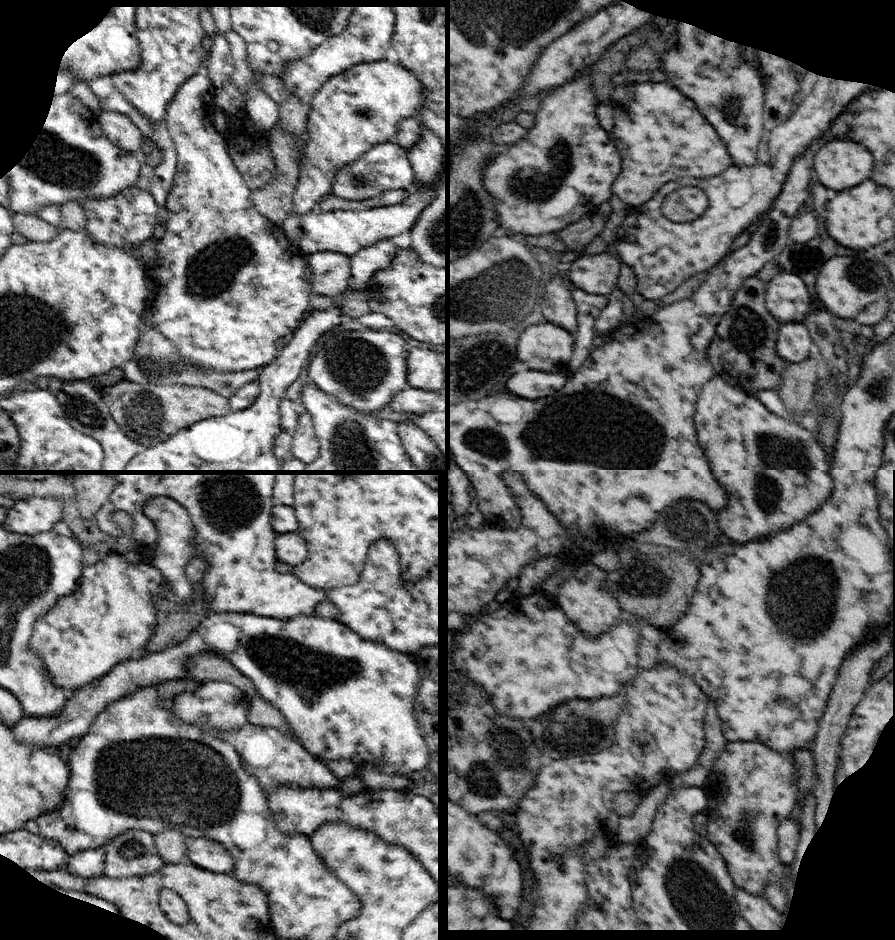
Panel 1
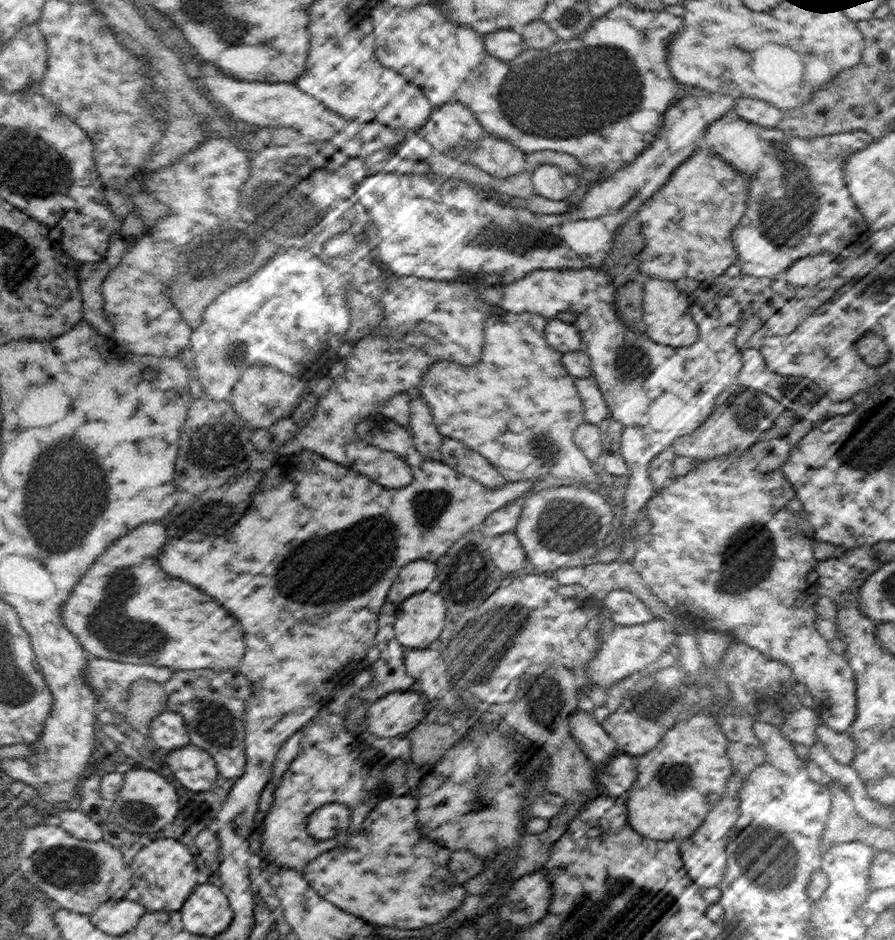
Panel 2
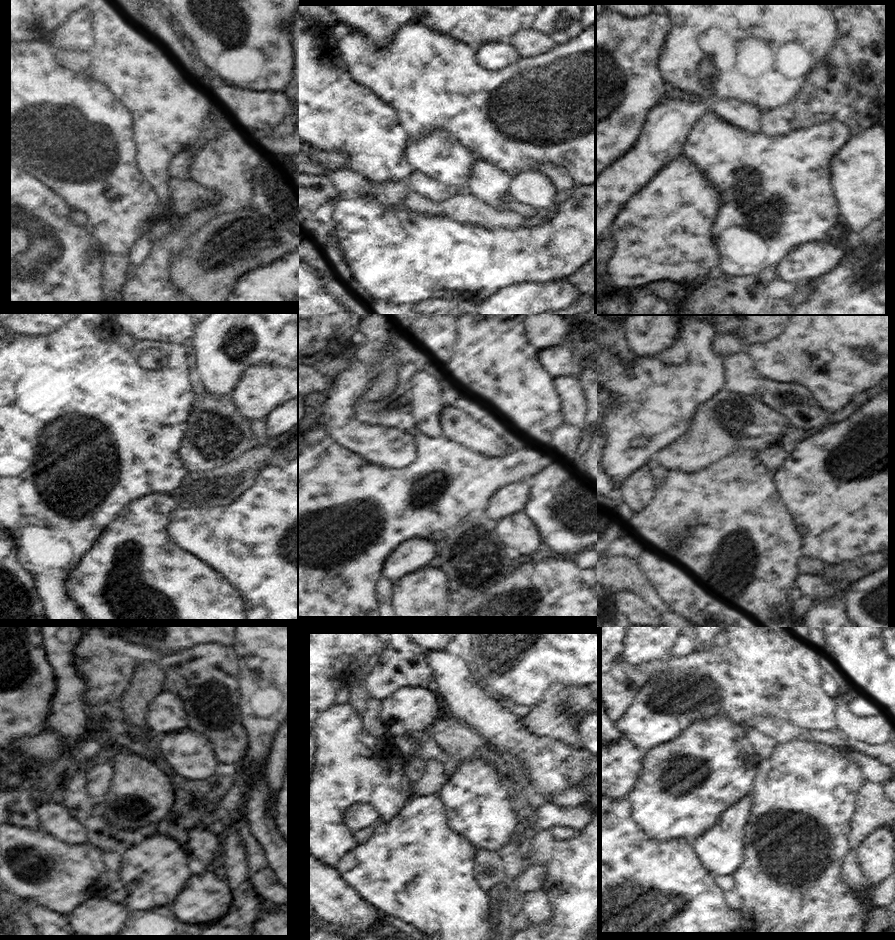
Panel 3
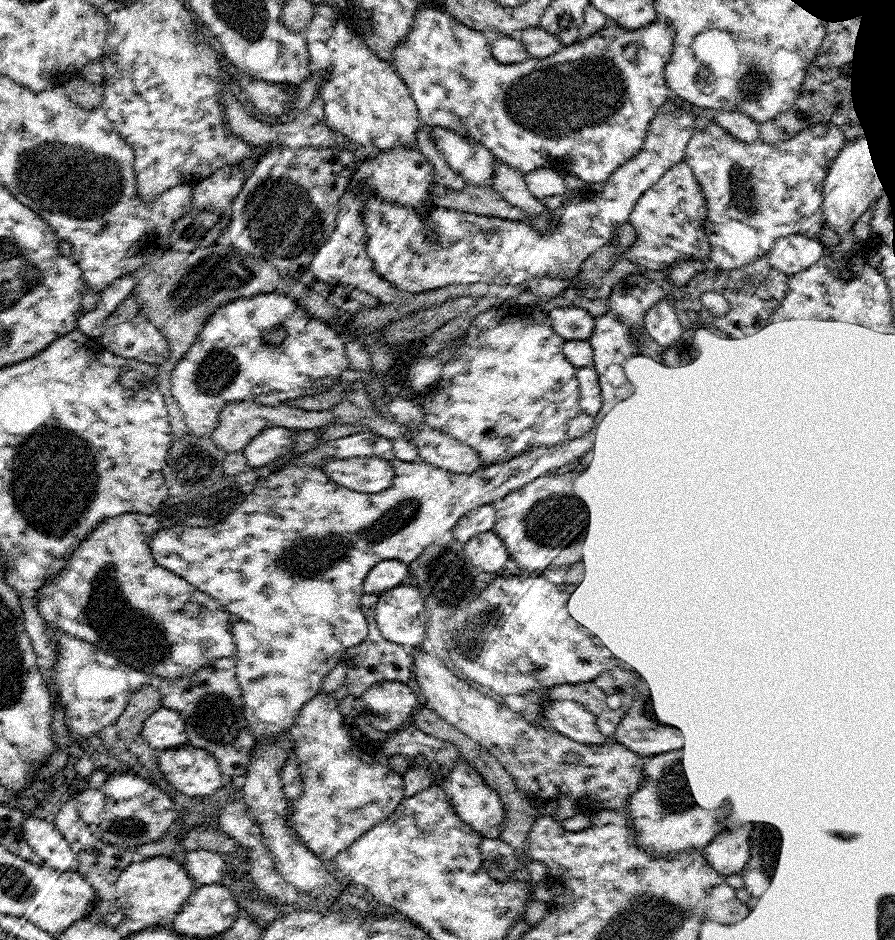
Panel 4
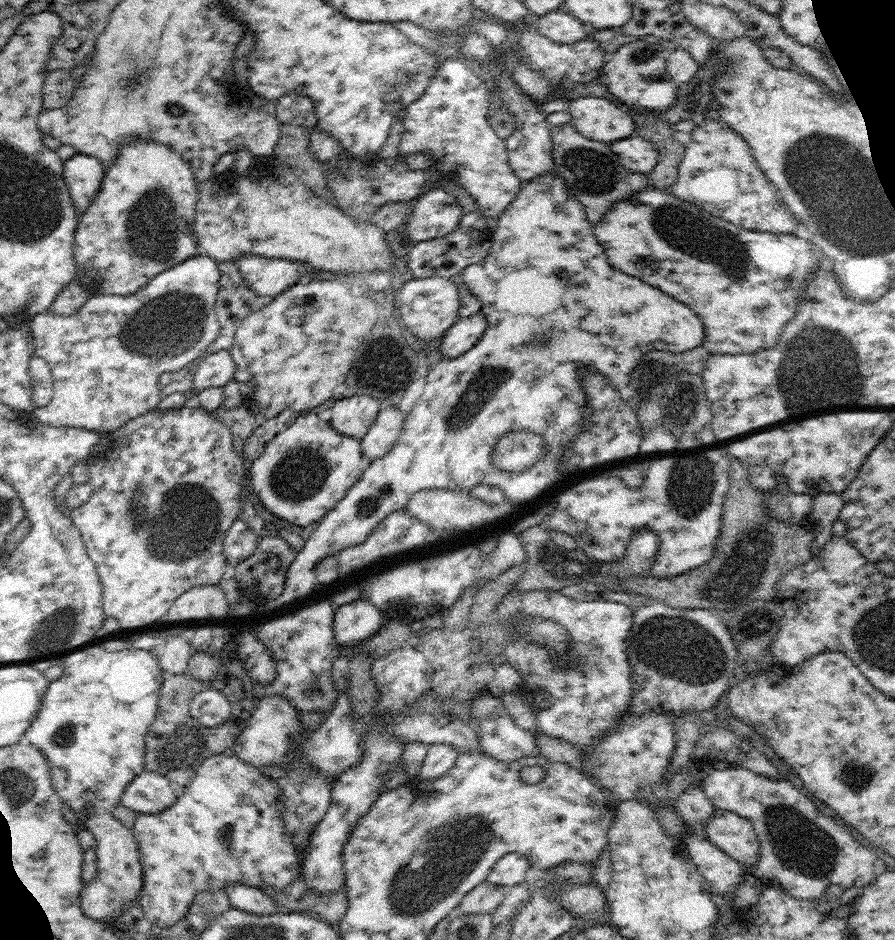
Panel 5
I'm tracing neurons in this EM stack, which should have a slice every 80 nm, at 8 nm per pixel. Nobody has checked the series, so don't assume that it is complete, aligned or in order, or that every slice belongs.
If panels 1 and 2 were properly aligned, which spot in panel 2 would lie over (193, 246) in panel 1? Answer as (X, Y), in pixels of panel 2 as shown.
(776, 574)

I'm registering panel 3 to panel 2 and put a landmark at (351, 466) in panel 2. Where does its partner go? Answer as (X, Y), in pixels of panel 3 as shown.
(350, 443)

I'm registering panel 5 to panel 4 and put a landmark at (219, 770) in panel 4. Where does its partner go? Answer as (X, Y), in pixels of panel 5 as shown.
(576, 125)

